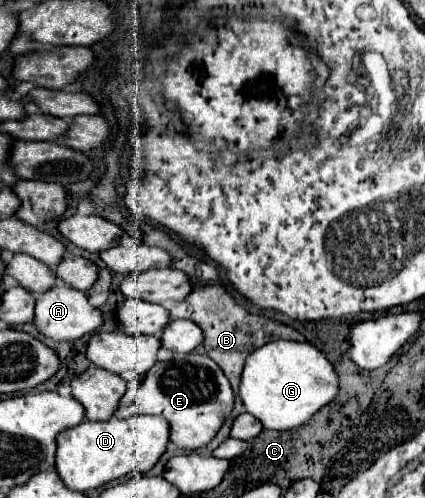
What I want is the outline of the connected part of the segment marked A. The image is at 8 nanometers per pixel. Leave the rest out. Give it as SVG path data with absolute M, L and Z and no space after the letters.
M57 285L37 299L35 323L43 335L57 341L71 341L71 339L81 339L83 335L99 329L105 323L105 317L101 309L89 305L87 293L75 291L73 287L67 287L67 285Z

